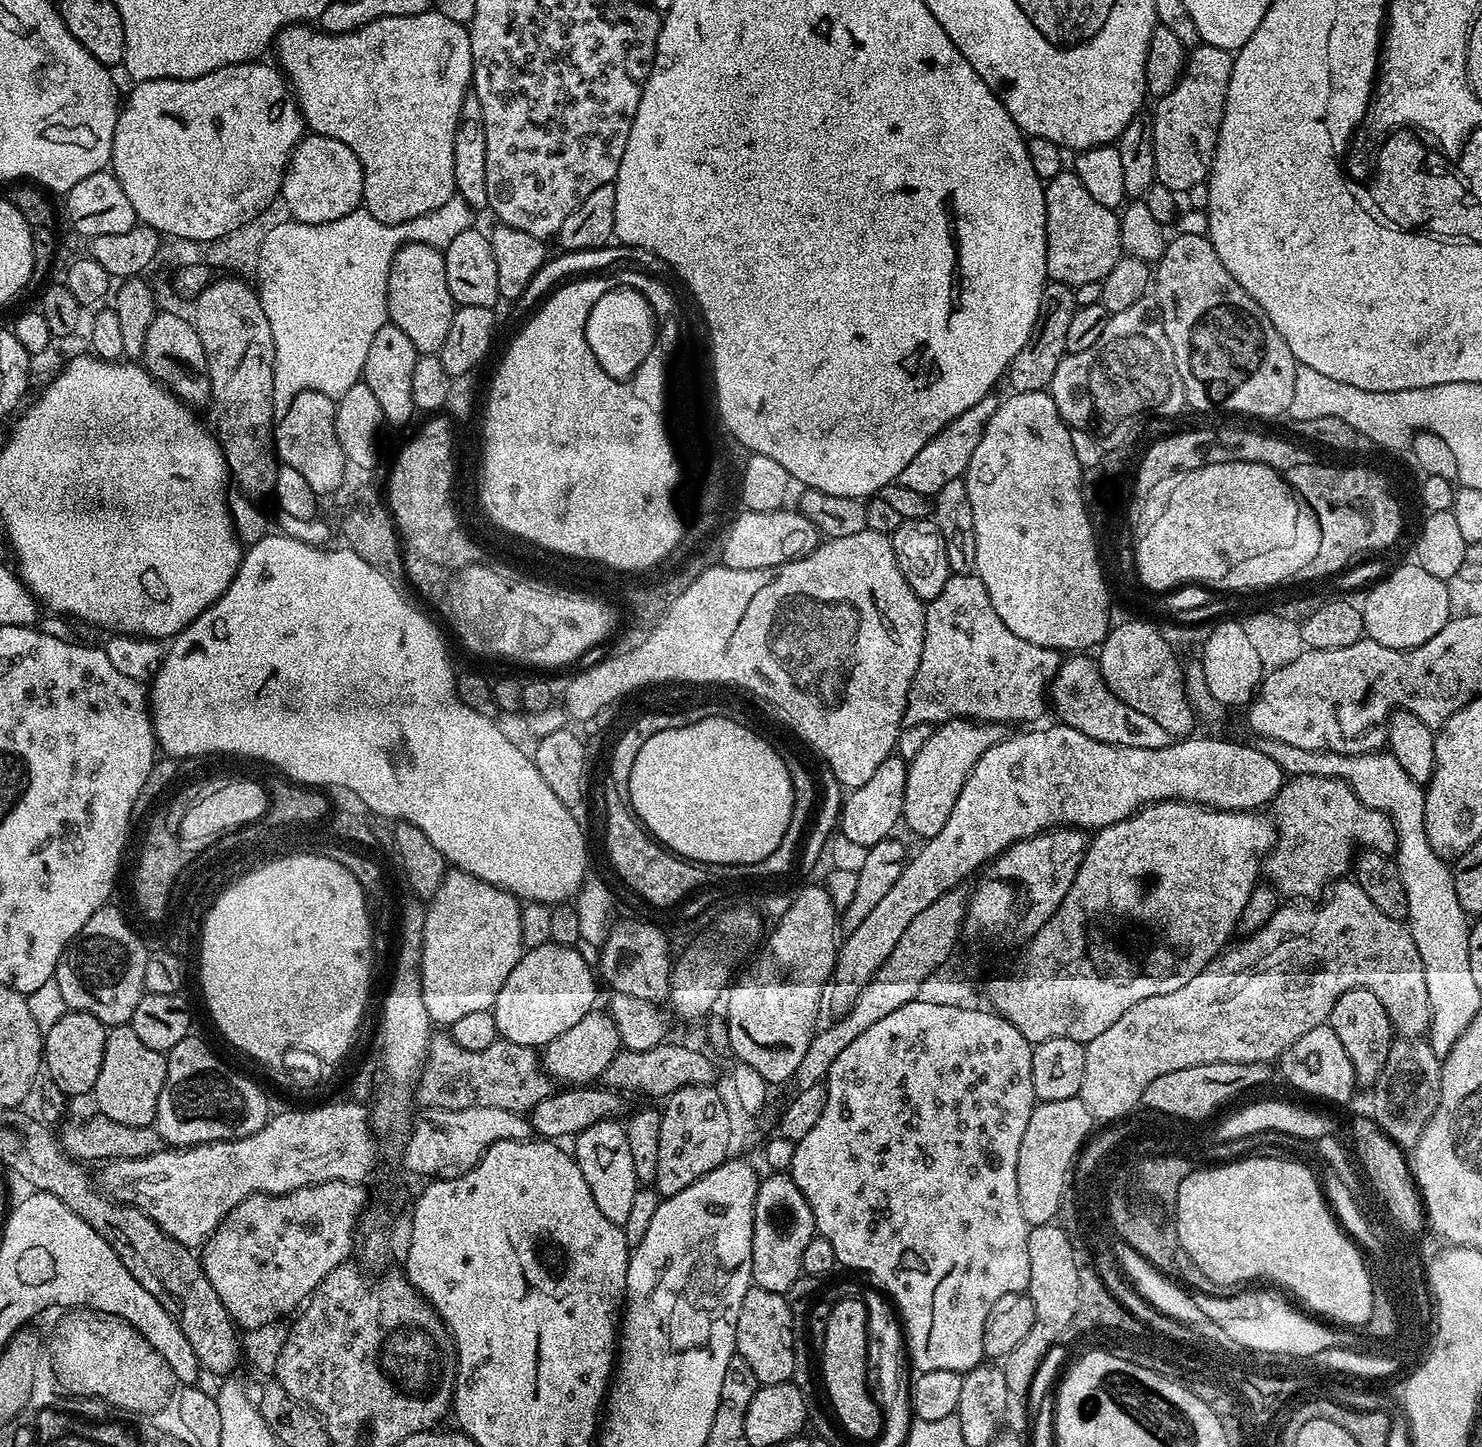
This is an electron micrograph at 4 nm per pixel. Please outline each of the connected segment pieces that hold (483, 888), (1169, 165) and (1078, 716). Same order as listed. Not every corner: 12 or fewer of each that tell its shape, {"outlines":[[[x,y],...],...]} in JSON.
{"outlines":[[[445,871],[426,904],[433,1025],[491,1010],[526,951],[521,901]],[[1201,43],[1150,116],[1156,184],[1207,181],[1233,53]],[[1088,654],[1050,685],[1059,723],[1098,742],[1158,750],[1169,734],[1107,688]]]}

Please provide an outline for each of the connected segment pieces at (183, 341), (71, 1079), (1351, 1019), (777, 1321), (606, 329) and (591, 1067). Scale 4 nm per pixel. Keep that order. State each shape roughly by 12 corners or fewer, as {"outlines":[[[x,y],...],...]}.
{"outlines":[[[157,311],[142,360],[185,404],[212,383],[196,325]],[[69,1011],[43,1033],[46,1076],[68,1098],[93,1091],[108,1028]],[[1351,988],[1327,1025],[1354,1066],[1375,1085],[1394,1029],[1370,990]],[[749,1288],[736,1350],[757,1385],[796,1372],[792,1308],[779,1292]],[[610,288],[586,340],[606,374],[631,379],[657,342],[651,302]],[[604,1010],[543,1045],[553,1081],[588,1086],[621,1051]]]}

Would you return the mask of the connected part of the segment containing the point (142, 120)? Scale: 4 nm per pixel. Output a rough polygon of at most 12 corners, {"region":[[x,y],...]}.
{"region":[[264,62],[141,80],[110,171],[136,219],[221,240],[306,132]]}

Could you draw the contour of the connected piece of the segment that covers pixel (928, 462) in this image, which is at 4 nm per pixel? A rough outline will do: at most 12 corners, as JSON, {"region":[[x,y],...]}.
{"region":[[989,394],[910,458],[898,482],[932,498],[961,479],[998,403]]}

